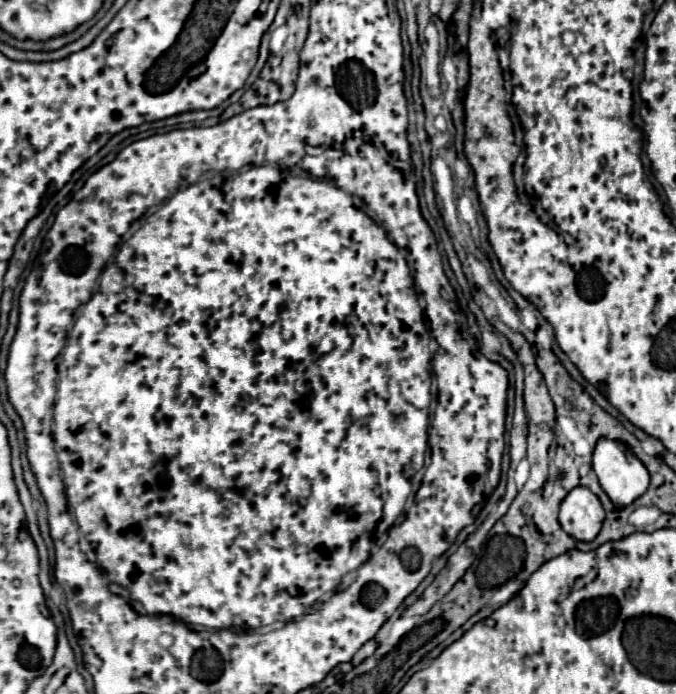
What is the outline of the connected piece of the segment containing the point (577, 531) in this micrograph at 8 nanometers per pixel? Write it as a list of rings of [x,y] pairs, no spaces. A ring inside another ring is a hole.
[[[575,487],[561,503],[559,523],[577,541],[591,541],[601,531],[605,511],[587,487]]]

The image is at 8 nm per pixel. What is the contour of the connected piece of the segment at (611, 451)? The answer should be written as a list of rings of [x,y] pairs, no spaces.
[[[601,437],[593,451],[593,471],[599,477],[599,483],[603,491],[609,495],[609,499],[615,503],[615,507],[627,507],[631,505],[639,495],[643,495],[649,487],[649,471],[643,467],[639,457],[621,441]]]

